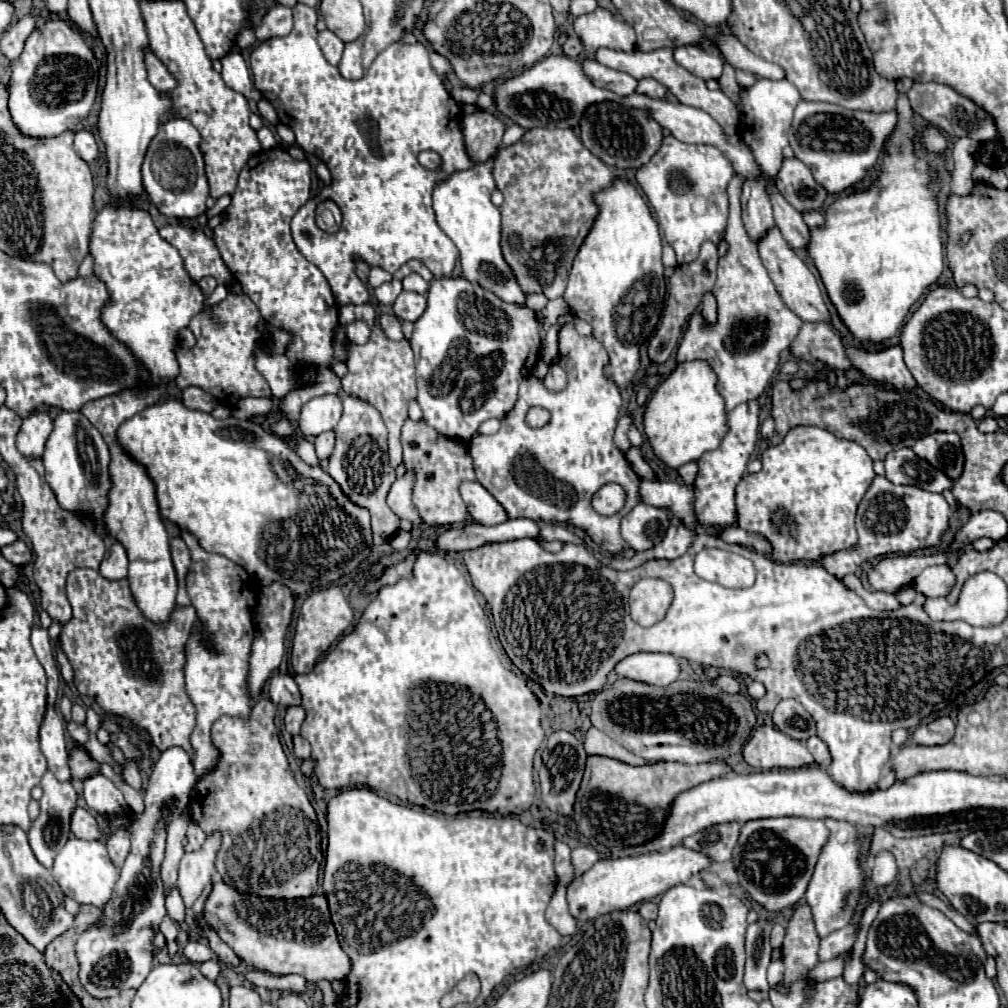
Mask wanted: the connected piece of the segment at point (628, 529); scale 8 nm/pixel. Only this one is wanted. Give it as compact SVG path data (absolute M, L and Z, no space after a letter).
M638 502L622 518L622 536L634 550L648 550L656 546L670 526L668 512L662 508Z

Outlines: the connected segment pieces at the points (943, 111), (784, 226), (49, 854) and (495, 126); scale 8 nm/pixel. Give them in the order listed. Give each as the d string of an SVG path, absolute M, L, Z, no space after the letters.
M914 82L914 86L908 92L908 100L910 100L910 106L916 114L920 114L932 126L936 126L936 128L944 130L946 134L950 134L952 138L970 136L976 142L988 142L988 140L998 136L998 130L996 130L996 124L994 124L992 116L988 112L984 112L980 106L976 106L972 100L960 96L956 90L952 90L946 84Z
M768 180L768 196L774 208L774 220L776 228L782 232L784 240L794 248L794 250L804 250L808 240L810 240L810 228L804 224L802 214L790 206L790 202L778 192L776 184Z
M46 772L42 782L40 782L42 790L44 790L44 796L40 798L40 816L34 820L30 832L28 832L28 840L30 840L30 846L34 850L34 856L38 858L38 862L46 868L52 868L52 862L54 862L54 856L58 854L58 850L62 850L62 846L66 844L66 840L70 838L70 816L76 808L76 800L78 800L78 794L74 790L74 786L66 780L66 782L60 782L56 780L56 776L52 772Z
M476 112L476 114L464 114L462 118L462 132L466 140L468 154L476 162L488 160L494 150L498 148L502 134L504 134L504 122L490 114L490 112Z

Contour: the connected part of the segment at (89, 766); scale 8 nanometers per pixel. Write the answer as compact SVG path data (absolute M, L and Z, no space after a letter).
M74 746L70 756L68 756L68 764L70 764L70 772L72 772L72 778L84 782L96 774L100 774L100 762L96 762L90 752L86 748L80 748L80 746Z

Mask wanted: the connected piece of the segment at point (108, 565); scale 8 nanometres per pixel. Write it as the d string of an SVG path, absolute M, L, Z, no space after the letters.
M114 542L110 546L110 550L104 556L98 572L102 572L102 576L108 578L108 580L126 578L126 574L128 574L128 556L126 556L126 550L120 542Z

